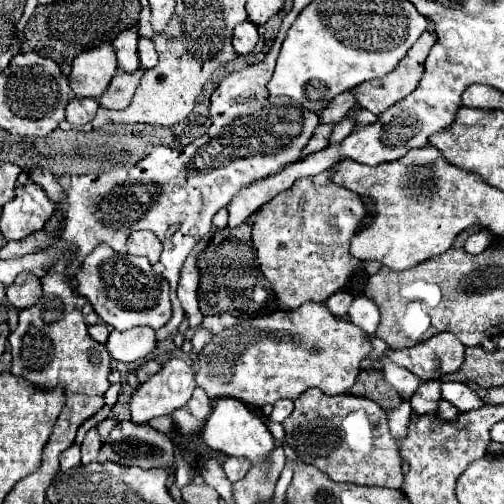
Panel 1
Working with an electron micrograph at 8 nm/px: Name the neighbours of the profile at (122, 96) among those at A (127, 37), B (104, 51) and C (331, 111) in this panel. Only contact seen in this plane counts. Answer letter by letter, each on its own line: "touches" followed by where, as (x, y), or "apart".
A: touches (129, 71)
B: touches (109, 83)
C: apart

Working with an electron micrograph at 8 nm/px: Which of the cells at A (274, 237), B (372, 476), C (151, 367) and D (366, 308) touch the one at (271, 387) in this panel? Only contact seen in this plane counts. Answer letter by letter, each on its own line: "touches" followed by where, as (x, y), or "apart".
A: touches (301, 305)
B: touches (321, 391)
C: apart
D: touches (360, 329)

